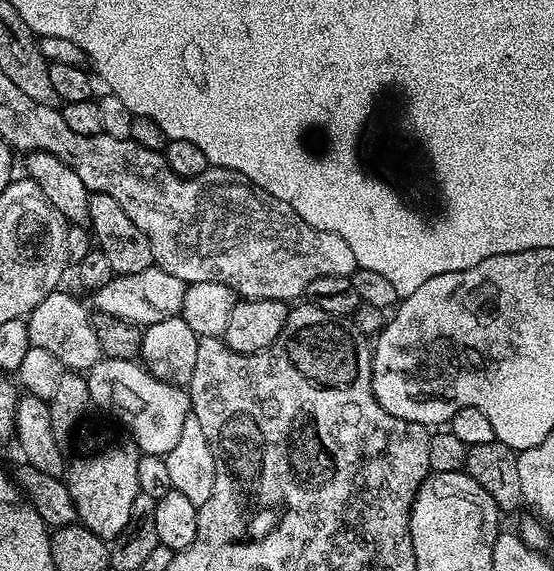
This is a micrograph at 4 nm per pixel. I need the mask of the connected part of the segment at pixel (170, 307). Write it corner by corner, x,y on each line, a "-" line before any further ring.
157,265
144,269
144,273
115,275
108,285
100,285
100,289
93,291
93,310
120,317
123,321
132,321
145,329
156,325
156,321
168,321
168,317
173,315
181,316
187,286
184,281
180,281
180,277
172,277
172,273

